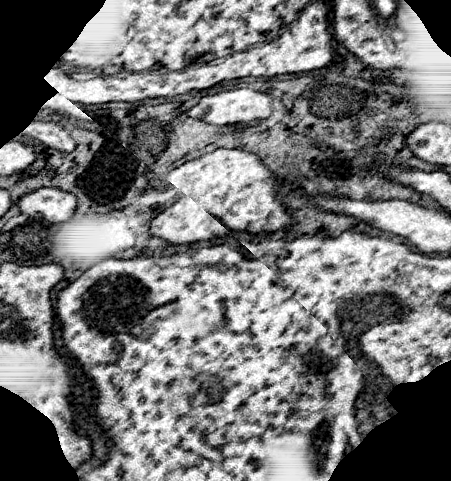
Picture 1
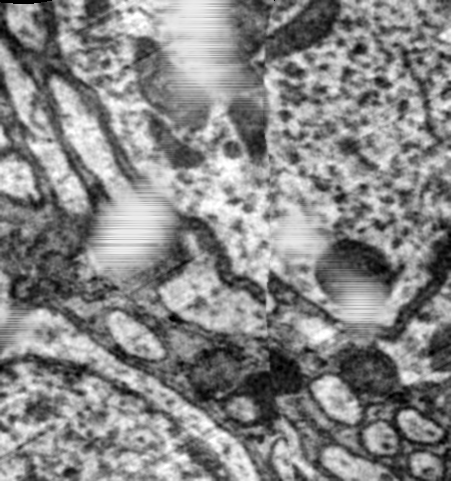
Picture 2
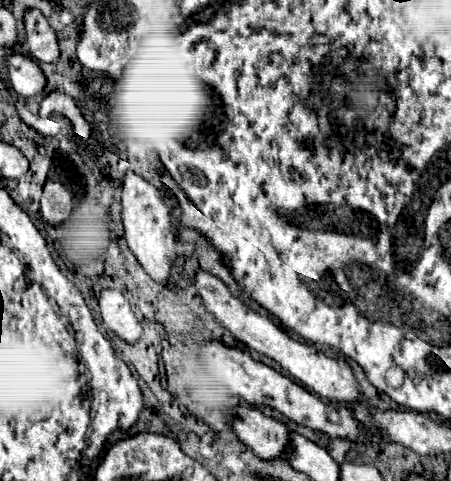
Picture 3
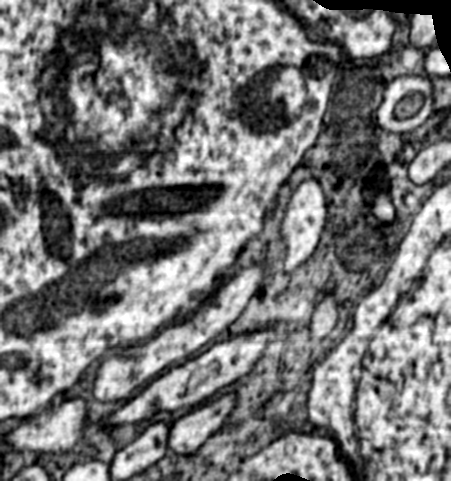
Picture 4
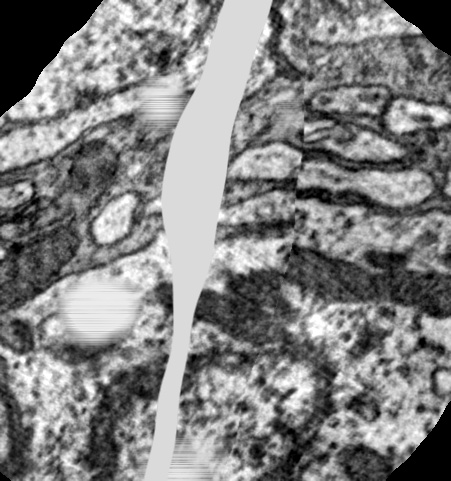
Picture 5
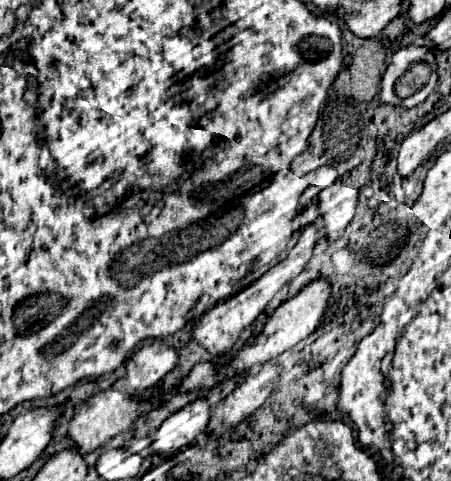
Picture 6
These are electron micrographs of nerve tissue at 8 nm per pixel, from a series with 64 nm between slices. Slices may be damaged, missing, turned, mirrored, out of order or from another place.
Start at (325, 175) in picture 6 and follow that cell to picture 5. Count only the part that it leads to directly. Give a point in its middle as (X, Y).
(118, 217)

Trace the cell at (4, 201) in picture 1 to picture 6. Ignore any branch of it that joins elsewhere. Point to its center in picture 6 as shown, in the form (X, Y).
(444, 37)

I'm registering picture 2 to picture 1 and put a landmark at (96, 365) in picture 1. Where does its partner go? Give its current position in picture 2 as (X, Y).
(404, 241)

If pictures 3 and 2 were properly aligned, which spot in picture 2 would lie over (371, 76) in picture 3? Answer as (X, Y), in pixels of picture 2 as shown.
(403, 101)

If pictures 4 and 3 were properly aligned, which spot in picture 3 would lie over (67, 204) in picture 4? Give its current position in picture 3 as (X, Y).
(395, 212)

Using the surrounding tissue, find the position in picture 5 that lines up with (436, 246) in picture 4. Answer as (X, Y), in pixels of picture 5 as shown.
(53, 121)

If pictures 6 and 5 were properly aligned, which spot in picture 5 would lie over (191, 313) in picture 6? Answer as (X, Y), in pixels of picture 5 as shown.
(317, 203)

